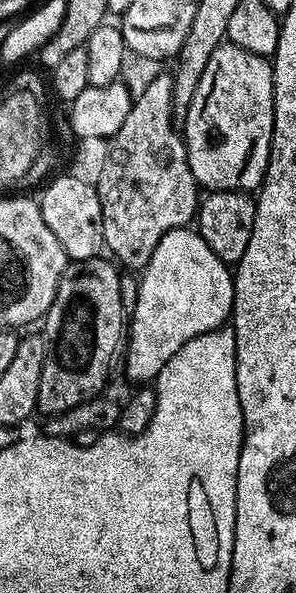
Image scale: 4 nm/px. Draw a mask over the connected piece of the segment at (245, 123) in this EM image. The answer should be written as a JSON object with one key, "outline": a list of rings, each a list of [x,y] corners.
{"outline":[[[222,42],[211,54],[199,90],[183,121],[191,174],[202,189],[243,192],[260,189],[273,141],[273,65],[239,46]]]}

